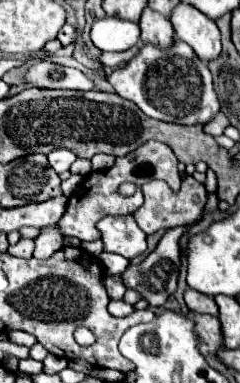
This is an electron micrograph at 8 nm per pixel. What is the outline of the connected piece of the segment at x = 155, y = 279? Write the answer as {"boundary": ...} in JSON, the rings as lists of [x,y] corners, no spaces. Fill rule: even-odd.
{"boundary":[[[186,227],[168,229],[166,235],[160,239],[158,247],[142,263],[126,267],[126,271],[120,275],[122,283],[128,289],[134,289],[136,293],[140,293],[140,297],[144,301],[148,301],[148,307],[160,307],[160,305],[164,305],[164,301],[176,291],[178,269],[180,269],[180,247],[178,247],[178,241],[180,241],[180,237],[182,237],[184,231],[186,231]]]}

